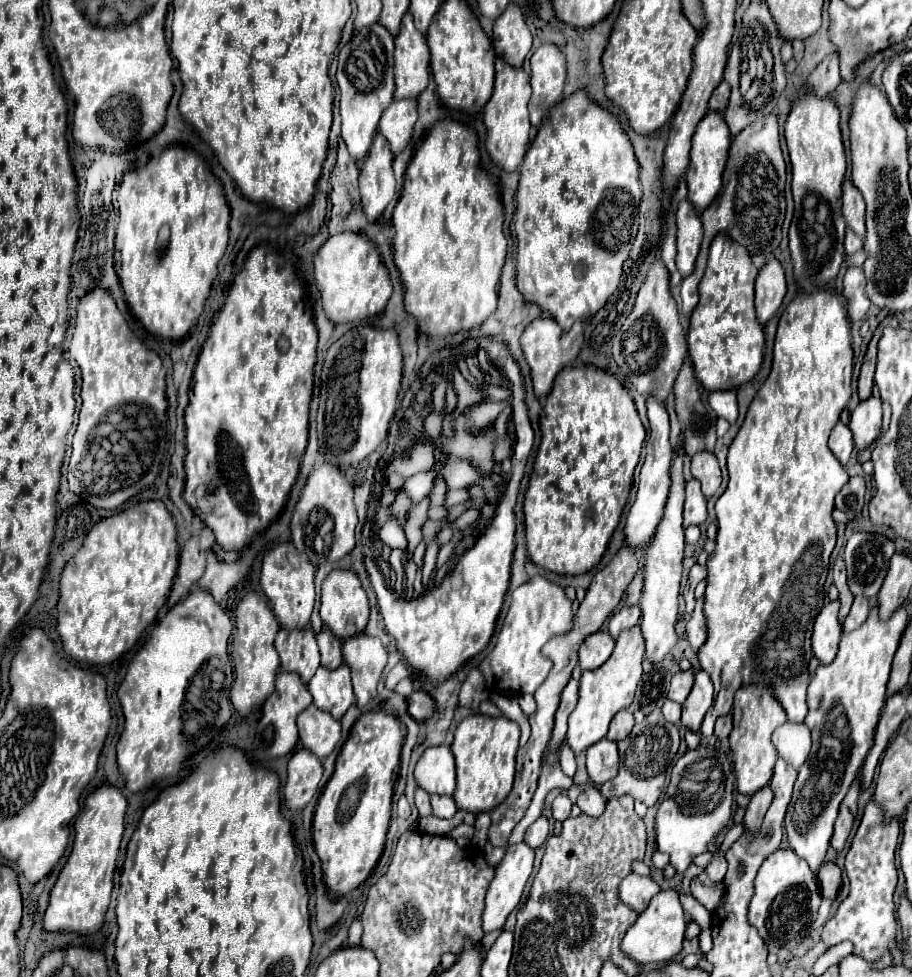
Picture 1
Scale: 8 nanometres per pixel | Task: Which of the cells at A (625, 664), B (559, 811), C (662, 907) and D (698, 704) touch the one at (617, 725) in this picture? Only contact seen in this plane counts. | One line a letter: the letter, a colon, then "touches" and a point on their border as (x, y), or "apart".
A: touches (612, 718)
B: apart
C: apart
D: apart

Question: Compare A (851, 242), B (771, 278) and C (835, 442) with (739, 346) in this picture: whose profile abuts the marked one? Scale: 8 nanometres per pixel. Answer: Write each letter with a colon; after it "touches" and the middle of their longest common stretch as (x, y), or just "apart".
A: apart
B: touches (754, 300)
C: apart

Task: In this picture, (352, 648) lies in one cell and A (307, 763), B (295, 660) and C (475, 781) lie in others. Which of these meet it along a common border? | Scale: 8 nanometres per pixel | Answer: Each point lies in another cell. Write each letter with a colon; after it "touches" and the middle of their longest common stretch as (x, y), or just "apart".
A: apart
B: apart
C: apart

